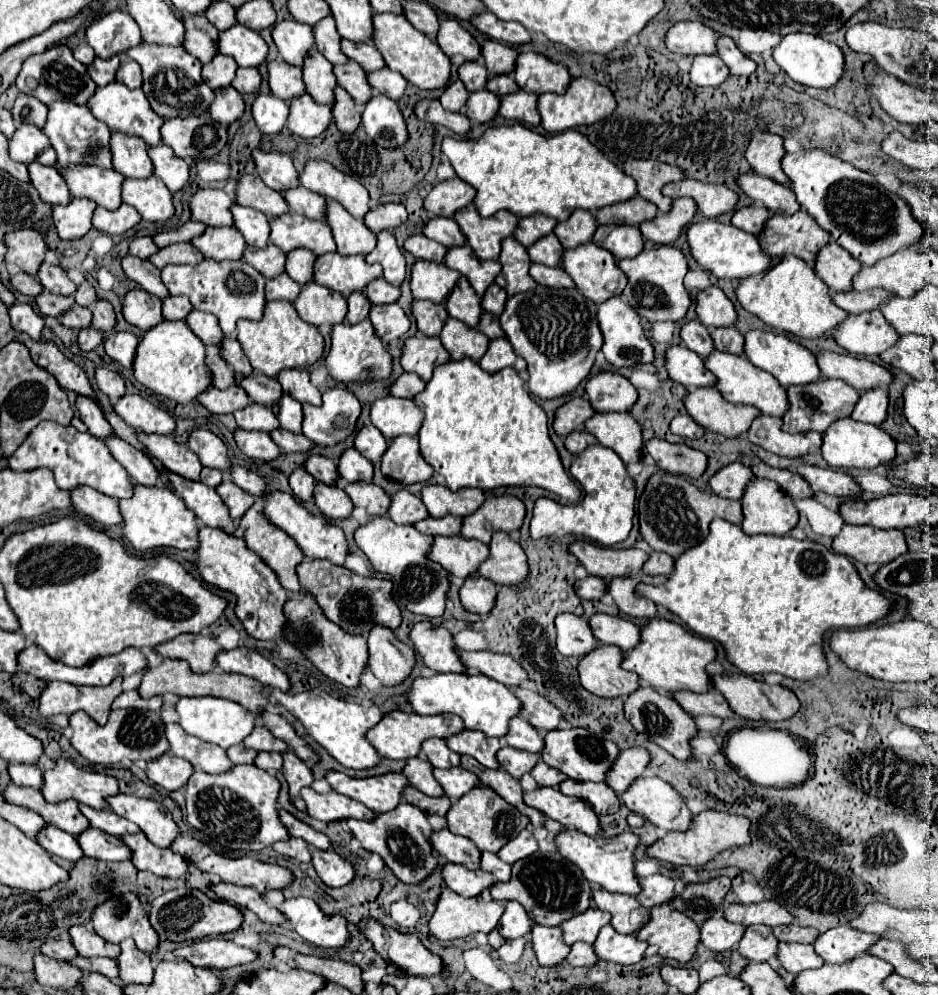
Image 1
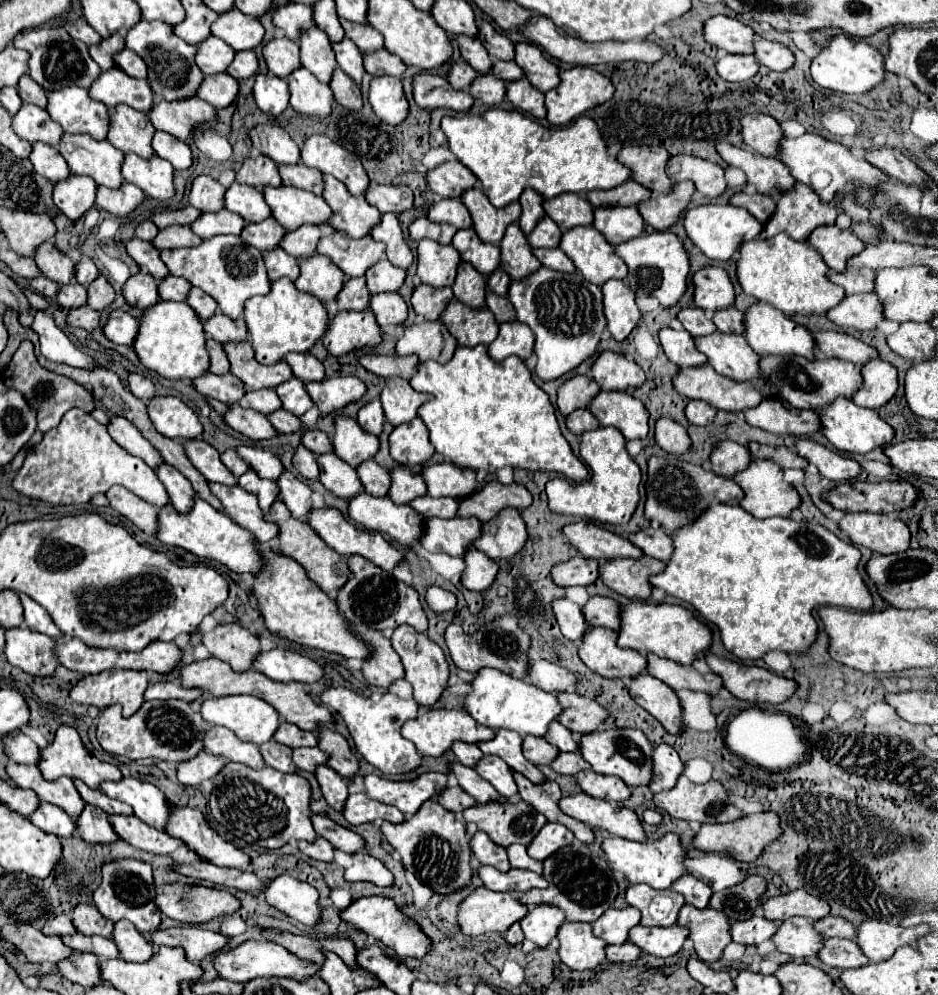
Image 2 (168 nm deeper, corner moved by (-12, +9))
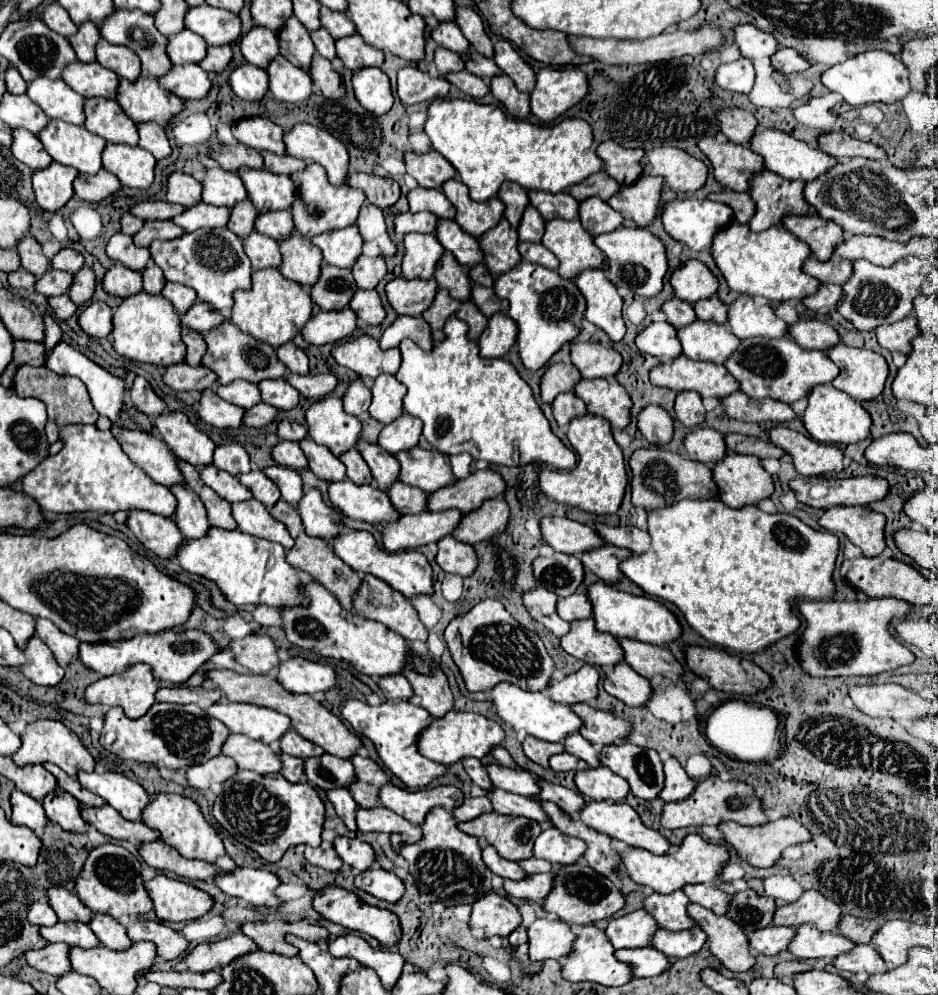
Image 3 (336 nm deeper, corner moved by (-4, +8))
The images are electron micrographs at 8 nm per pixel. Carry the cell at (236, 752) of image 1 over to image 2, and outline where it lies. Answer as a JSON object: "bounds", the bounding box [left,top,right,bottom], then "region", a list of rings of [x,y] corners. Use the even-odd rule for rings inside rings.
{"bounds":[259,739,293,771],"region":[[[273,739],[259,745],[261,749],[261,757],[265,761],[265,765],[277,769],[277,771],[293,771],[293,763],[291,763],[291,749],[281,745],[281,743],[275,743]]]}

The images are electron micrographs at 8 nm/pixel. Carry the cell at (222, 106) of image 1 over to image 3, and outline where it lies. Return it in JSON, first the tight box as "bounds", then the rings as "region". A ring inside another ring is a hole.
{"bounds":[159,64,211,100],"region":[[[179,64],[179,66],[173,66],[167,74],[163,74],[159,78],[159,84],[173,92],[175,96],[179,98],[189,98],[189,100],[195,100],[195,98],[203,98],[209,88],[211,88],[211,82],[207,78],[207,72],[197,66],[197,64]]]}

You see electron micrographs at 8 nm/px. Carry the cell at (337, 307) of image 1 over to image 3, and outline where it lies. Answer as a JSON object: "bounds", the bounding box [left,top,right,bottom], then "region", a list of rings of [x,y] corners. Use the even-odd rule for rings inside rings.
{"bounds":[279,232,323,288],"region":[[[293,232],[289,238],[279,242],[281,246],[281,274],[289,280],[299,282],[301,286],[309,288],[313,286],[313,280],[317,280],[323,264],[321,250],[307,238]]]}

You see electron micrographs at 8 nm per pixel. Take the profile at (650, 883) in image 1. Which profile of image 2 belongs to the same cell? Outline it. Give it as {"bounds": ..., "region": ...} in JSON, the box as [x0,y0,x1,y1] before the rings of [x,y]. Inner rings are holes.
{"bounds":[671,873,711,907],"region":[[[691,873],[687,875],[681,875],[673,885],[671,885],[673,891],[681,893],[685,897],[685,903],[693,905],[693,907],[707,907],[707,901],[709,901],[709,895],[711,895],[711,889],[707,883],[699,881],[697,877],[693,877]]]}

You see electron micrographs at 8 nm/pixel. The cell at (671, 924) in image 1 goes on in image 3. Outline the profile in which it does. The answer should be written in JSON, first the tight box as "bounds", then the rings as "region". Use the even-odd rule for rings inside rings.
{"bounds":[689,904,755,972],"region":[[[697,904],[689,906],[689,914],[693,914],[701,930],[709,936],[711,952],[723,962],[723,966],[727,966],[731,972],[747,972],[755,966],[749,938],[739,924]]]}

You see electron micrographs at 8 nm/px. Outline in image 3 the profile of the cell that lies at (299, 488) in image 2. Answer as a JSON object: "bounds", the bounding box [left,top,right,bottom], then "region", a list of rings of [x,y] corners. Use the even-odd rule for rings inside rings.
{"bounds":[297,488,341,540],"region":[[[315,488],[305,492],[297,510],[309,536],[333,540],[341,534],[341,530],[337,528],[337,512],[321,500],[321,494]]]}

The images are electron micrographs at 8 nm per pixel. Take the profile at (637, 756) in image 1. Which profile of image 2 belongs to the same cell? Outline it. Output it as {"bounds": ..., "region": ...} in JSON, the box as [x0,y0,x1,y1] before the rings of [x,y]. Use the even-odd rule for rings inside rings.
{"bounds":[649,745,683,791],"region":[[[657,745],[653,749],[653,773],[649,781],[649,791],[663,791],[673,787],[677,781],[677,775],[683,773],[683,763],[677,755],[677,751],[671,745]]]}

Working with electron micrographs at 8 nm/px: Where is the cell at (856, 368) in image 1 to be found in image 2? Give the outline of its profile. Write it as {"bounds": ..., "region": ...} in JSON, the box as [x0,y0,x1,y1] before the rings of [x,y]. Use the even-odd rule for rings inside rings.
{"bounds":[815,331,879,367],"region":[[[819,331],[819,333],[815,333],[815,341],[817,341],[817,351],[823,357],[835,357],[835,359],[851,361],[857,367],[863,367],[865,363],[879,357],[877,349],[873,349],[871,345],[867,345],[867,343],[863,343],[851,335],[845,335],[845,333]]]}

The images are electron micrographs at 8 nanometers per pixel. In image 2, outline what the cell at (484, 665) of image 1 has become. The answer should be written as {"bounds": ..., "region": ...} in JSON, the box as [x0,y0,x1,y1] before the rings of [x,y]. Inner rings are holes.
{"bounds":[525,659,575,693],"region":[[[545,659],[529,661],[525,681],[533,683],[535,687],[539,687],[543,691],[551,691],[551,693],[575,689],[575,675],[551,661],[545,661]]]}

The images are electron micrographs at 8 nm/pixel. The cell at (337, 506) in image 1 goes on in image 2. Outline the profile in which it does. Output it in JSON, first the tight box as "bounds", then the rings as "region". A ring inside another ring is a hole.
{"bounds":[317,455,363,499],"region":[[[319,455],[317,463],[321,469],[319,481],[333,495],[343,497],[343,499],[353,499],[355,495],[359,495],[363,491],[355,469],[349,467],[337,455]]]}

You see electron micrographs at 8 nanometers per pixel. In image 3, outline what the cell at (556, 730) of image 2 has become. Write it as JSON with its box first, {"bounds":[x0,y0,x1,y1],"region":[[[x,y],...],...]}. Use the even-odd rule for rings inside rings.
{"bounds":[563,734,601,768],"region":[[[573,734],[569,736],[569,740],[563,742],[565,744],[565,750],[581,760],[585,760],[591,768],[599,768],[601,766],[601,752],[595,750],[589,740],[585,740],[581,734]]]}

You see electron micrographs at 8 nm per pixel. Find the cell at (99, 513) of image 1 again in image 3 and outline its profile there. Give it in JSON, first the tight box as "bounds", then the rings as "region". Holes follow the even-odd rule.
{"bounds":[127,512,185,558],"region":[[[127,512],[131,532],[143,542],[147,550],[157,554],[159,558],[173,558],[185,536],[179,532],[173,520],[165,520],[163,516],[153,516],[151,512]]]}

